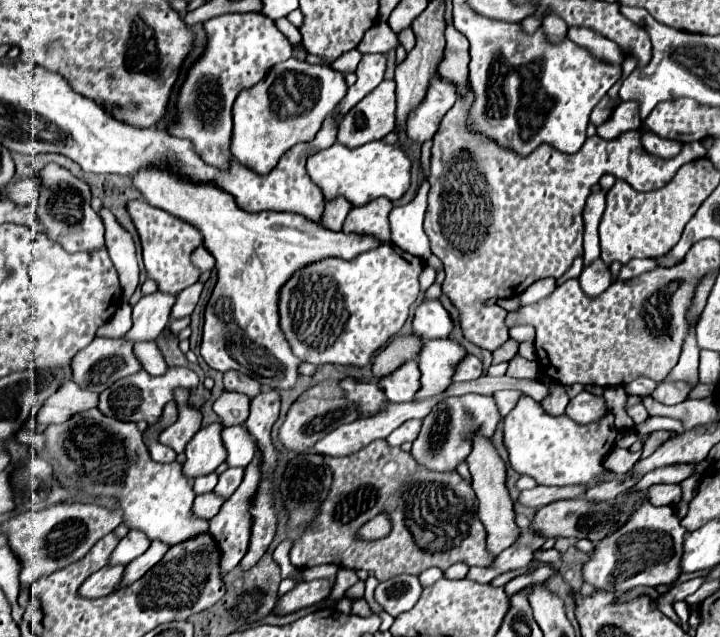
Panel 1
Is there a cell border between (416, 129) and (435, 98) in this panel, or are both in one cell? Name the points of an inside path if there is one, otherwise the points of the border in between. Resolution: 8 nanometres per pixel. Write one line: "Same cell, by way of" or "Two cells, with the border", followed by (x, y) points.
Same cell, by way of (426, 112)

